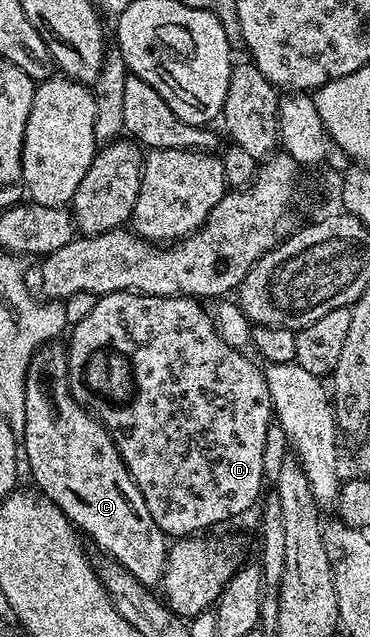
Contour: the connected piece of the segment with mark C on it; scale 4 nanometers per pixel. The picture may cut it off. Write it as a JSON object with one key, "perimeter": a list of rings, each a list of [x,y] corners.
{"perimeter":[[[45,343],[37,349],[26,375],[26,407],[22,411],[22,457],[26,469],[32,472],[35,488],[45,493],[85,538],[97,545],[101,554],[113,557],[138,583],[156,587],[164,580],[164,564],[168,561],[169,538],[150,519],[146,499],[134,483],[118,447],[104,426],[89,410],[79,405],[68,389],[68,350],[60,343]]]}

